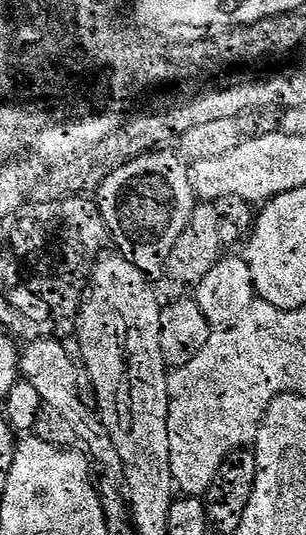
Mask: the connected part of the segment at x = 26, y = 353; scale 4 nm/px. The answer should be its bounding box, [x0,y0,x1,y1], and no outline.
[20,338,119,465]

